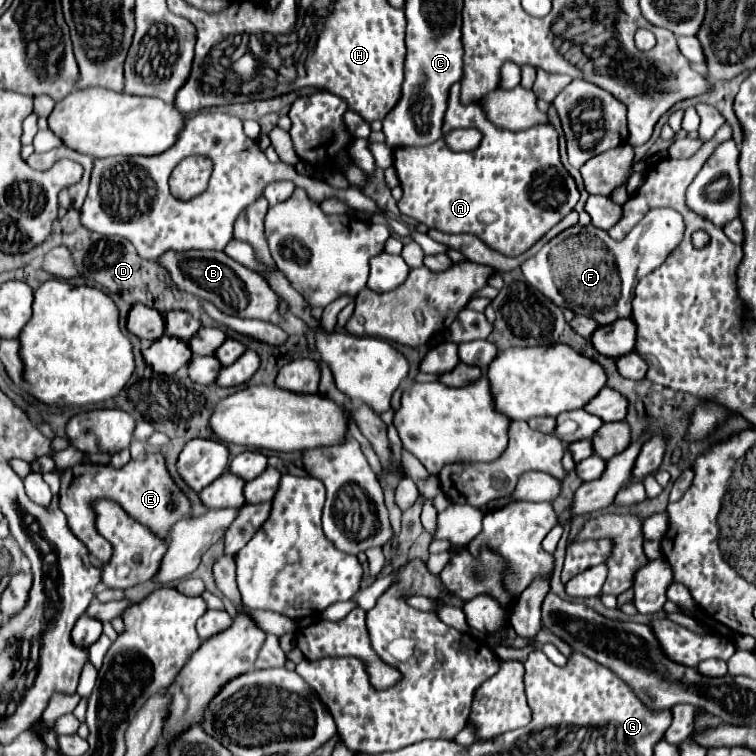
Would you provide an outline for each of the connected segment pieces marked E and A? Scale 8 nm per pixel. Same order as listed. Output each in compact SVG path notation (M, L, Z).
M151 453L141 461L129 461L123 469L113 469L109 465L83 463L83 465L75 465L71 469L61 471L61 491L59 491L61 511L67 515L69 527L75 533L75 537L83 541L83 545L99 561L107 561L107 557L111 557L111 545L99 535L95 527L93 503L99 499L111 499L119 503L131 517L151 527L151 531L163 539L167 539L167 533L173 523L177 523L179 519L191 513L187 497L171 481L165 469L165 459L159 453Z
M457 82L449 91L449 107L443 121L443 135L451 133L453 129L479 129L483 133L479 147L473 151L455 153L441 137L439 141L425 147L395 149L393 165L403 187L403 197L397 203L399 211L419 223L425 223L427 227L435 227L445 233L471 233L479 237L487 247L503 253L505 257L521 255L531 245L535 245L535 241L539 241L553 225L557 225L569 211L573 211L579 201L579 189L575 185L575 179L567 173L559 159L559 135L549 121L529 127L527 131L499 129L487 119L487 113L479 103L463 105L460 90L460 82Z

